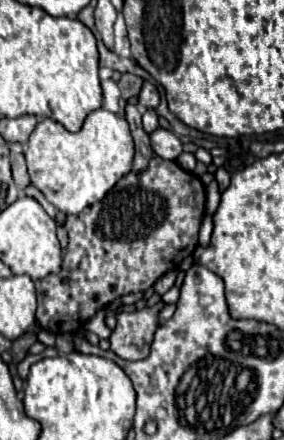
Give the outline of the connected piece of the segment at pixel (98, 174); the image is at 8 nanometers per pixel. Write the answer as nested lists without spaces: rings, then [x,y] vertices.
[[[104,108],[90,112],[78,132],[68,132],[52,118],[38,122],[28,140],[26,162],[32,184],[66,214],[80,214],[86,206],[102,200],[106,192],[132,170],[134,142],[128,122]]]

